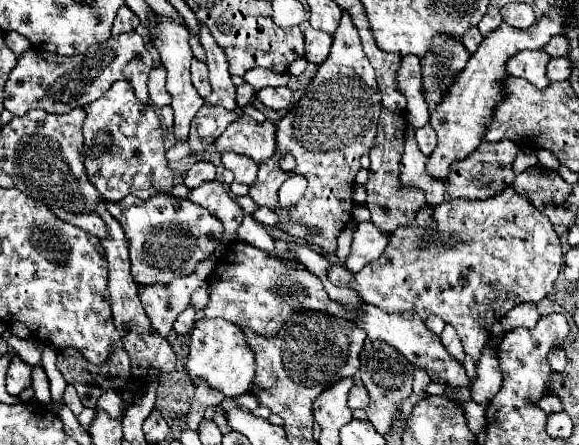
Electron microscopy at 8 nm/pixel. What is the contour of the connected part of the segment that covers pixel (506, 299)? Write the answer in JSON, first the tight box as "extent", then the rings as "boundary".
{"extent":[328,184,562,362],"boundary":[[[506,184],[496,196],[492,198],[486,198],[486,200],[448,200],[448,202],[442,202],[442,204],[436,204],[436,206],[430,206],[426,204],[424,208],[420,208],[414,216],[416,220],[412,220],[410,224],[398,228],[396,232],[392,232],[390,236],[390,244],[386,248],[386,252],[374,260],[372,264],[366,264],[362,268],[362,272],[350,272],[348,268],[344,266],[332,266],[328,270],[328,276],[332,280],[332,284],[344,284],[344,286],[350,286],[352,290],[356,290],[360,294],[360,298],[364,298],[364,302],[368,304],[374,304],[386,312],[414,312],[418,314],[422,320],[426,320],[430,314],[438,314],[444,322],[452,324],[462,340],[462,346],[464,346],[464,352],[470,354],[474,358],[474,362],[478,360],[480,356],[480,350],[484,348],[486,340],[488,340],[488,334],[490,334],[490,328],[496,320],[500,320],[510,308],[514,308],[516,304],[522,304],[522,302],[540,302],[542,298],[546,298],[550,292],[552,292],[552,286],[560,274],[560,268],[562,268],[562,246],[560,246],[560,238],[558,234],[554,232],[550,220],[528,200],[528,196],[524,194],[518,194],[514,190],[512,184]]]}

